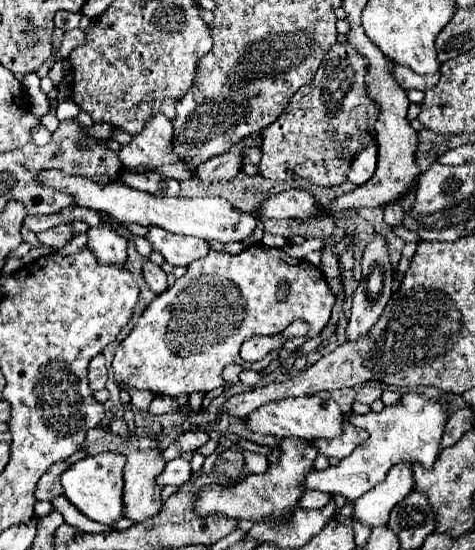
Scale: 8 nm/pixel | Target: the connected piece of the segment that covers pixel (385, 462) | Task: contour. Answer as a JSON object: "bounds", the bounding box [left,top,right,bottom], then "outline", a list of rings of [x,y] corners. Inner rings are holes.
{"bounds":[305,393,447,501],"outline":[[[407,393],[399,399],[399,403],[383,407],[381,413],[369,411],[367,415],[349,413],[349,423],[369,433],[367,441],[361,443],[349,457],[341,459],[339,465],[329,467],[325,471],[311,471],[305,479],[307,489],[317,489],[325,493],[341,493],[347,501],[355,501],[363,493],[371,491],[377,483],[381,483],[389,469],[397,463],[421,463],[425,469],[435,463],[439,455],[439,441],[447,421],[447,407],[437,401],[427,401],[419,393]]]}

